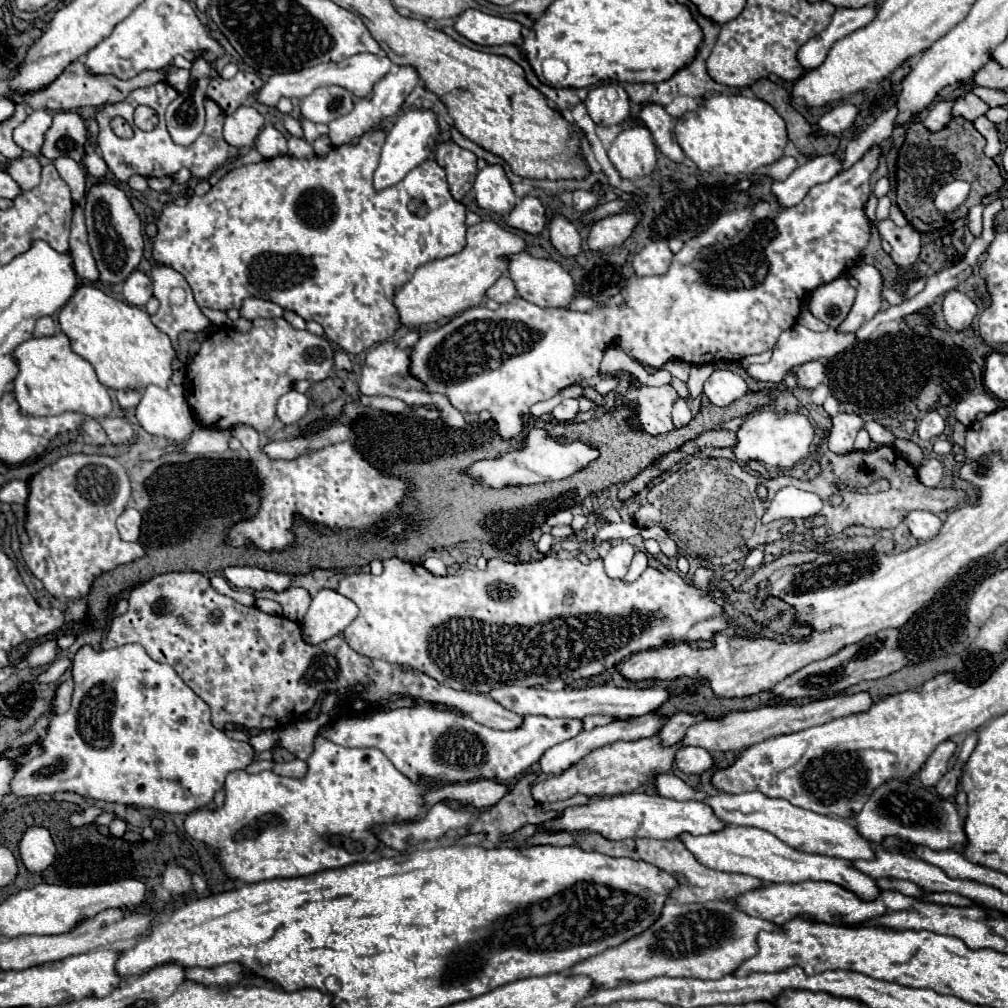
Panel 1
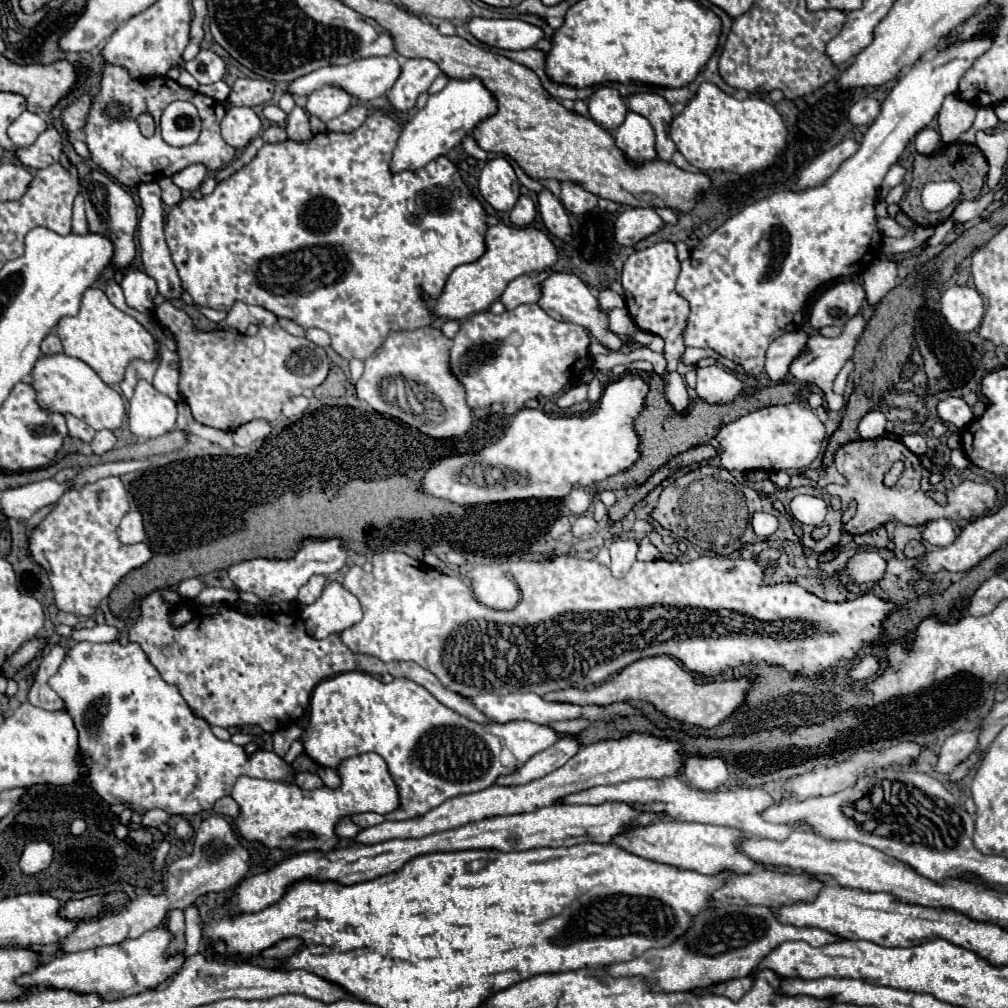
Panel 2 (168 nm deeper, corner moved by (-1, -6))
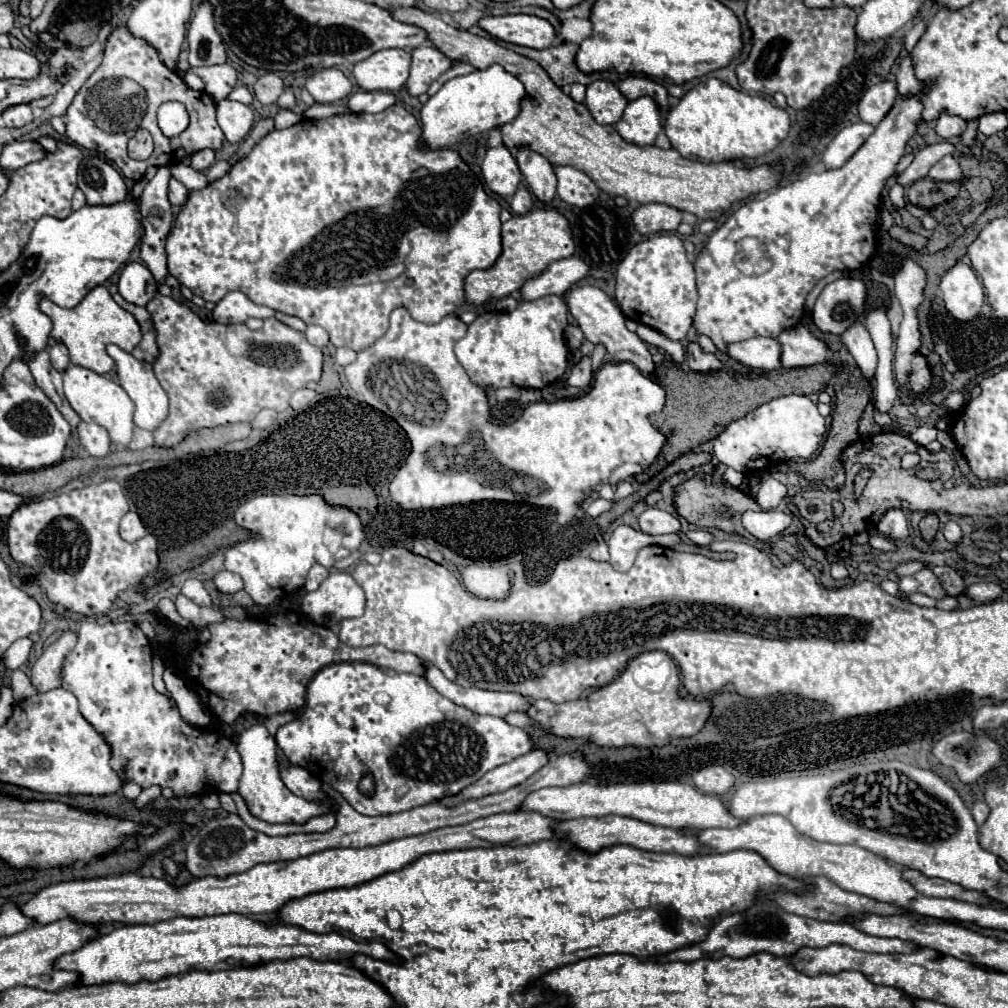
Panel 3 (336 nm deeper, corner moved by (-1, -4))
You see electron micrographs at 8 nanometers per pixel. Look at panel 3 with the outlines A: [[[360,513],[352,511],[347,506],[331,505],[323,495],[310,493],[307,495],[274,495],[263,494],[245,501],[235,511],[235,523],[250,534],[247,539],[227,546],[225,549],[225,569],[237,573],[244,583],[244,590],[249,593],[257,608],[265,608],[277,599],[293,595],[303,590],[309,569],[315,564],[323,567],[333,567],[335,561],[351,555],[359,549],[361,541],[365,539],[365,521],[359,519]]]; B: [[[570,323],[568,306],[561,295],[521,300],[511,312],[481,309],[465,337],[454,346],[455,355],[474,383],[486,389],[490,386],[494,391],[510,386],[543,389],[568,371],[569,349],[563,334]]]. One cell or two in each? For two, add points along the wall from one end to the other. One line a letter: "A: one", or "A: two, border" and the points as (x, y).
A: one
B: one

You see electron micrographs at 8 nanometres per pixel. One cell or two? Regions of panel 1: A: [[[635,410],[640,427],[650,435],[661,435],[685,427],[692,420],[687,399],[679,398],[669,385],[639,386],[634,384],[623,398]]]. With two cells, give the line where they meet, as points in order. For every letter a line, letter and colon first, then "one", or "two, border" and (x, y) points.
A: two, border (678, 397), (670, 410), (672, 423), (675, 427)

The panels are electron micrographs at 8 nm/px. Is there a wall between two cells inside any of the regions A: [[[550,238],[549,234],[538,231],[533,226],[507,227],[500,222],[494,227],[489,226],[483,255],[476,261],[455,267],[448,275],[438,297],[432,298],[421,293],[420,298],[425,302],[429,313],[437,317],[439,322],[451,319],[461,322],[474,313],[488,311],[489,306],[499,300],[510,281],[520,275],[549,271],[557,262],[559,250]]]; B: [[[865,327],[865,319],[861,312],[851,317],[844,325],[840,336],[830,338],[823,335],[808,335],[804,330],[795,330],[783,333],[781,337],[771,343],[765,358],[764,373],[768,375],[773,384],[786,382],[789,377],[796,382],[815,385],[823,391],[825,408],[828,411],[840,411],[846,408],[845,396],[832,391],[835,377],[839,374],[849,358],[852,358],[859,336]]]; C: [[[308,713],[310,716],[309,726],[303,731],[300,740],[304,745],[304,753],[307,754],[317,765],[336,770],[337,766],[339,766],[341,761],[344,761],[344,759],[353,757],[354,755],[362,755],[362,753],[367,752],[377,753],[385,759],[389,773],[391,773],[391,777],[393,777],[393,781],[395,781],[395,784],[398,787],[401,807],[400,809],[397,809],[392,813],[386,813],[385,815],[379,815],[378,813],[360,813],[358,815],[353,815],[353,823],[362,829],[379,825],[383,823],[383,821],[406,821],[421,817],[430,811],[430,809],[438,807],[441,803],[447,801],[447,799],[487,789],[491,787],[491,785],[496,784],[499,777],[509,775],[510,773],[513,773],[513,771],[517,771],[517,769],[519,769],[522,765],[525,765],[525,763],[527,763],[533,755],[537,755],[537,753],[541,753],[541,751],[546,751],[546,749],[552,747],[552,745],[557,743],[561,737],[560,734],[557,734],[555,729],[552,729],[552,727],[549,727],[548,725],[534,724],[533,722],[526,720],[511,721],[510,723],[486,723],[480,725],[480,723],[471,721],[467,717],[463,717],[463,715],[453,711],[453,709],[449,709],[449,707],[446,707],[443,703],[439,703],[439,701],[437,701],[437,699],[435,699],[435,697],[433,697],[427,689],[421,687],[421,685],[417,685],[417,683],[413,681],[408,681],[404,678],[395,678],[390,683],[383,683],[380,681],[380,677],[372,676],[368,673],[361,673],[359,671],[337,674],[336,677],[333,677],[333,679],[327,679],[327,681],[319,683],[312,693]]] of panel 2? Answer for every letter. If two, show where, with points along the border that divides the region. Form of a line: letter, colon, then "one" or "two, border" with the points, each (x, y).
A: one
B: two, border (810, 335), (805, 343), (805, 347), (790, 363), (788, 368), (789, 376)
C: one

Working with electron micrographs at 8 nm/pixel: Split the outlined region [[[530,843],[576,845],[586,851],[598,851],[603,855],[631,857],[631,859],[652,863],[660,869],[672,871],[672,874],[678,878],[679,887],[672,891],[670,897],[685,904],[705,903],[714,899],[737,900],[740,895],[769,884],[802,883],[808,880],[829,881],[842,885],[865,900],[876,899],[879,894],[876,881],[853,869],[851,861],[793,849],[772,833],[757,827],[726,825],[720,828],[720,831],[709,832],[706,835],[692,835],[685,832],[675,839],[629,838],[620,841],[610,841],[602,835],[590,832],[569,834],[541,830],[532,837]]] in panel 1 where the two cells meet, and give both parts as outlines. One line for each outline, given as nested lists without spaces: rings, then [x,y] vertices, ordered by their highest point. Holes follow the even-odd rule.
[[[726,825],[720,828],[720,831],[709,832],[706,835],[692,835],[685,832],[677,838],[697,862],[716,871],[749,875],[769,884],[802,883],[808,880],[829,881],[848,888],[860,896],[860,899],[865,900],[876,899],[879,894],[876,881],[853,869],[851,861],[793,849],[772,833],[757,827]]]
[[[539,831],[537,835],[532,837],[531,844],[540,845],[558,845],[558,846],[572,846],[576,845],[585,849],[586,851],[598,851],[603,855],[611,855],[615,857],[631,857],[631,859],[644,860],[647,863],[652,863],[660,869],[672,871],[672,874],[679,880],[679,887],[672,891],[670,897],[680,901],[680,903],[705,903],[707,901],[714,901],[714,899],[736,899],[744,893],[754,891],[762,887],[769,886],[769,883],[739,873],[725,873],[709,869],[705,865],[696,861],[692,854],[689,854],[688,849],[684,846],[678,838],[675,839],[651,839],[651,838],[629,838],[621,839],[620,841],[610,841],[604,836],[593,833],[569,834],[566,832],[549,833],[547,831]]]

